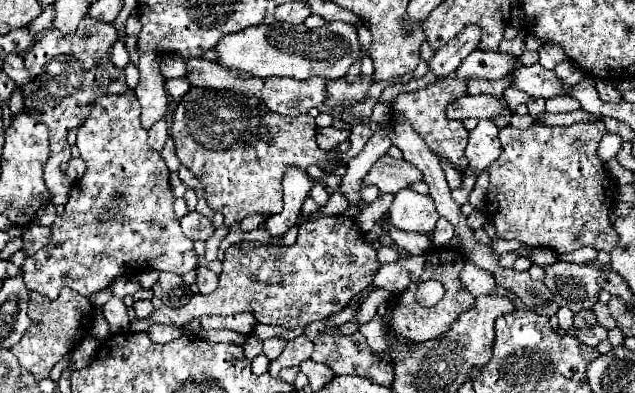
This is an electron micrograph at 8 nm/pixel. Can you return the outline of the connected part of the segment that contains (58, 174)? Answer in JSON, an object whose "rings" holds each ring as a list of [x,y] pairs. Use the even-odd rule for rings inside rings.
{"rings":[[[86,16],[72,36],[64,36],[54,28],[42,32],[24,58],[26,70],[32,76],[32,80],[22,88],[24,112],[42,122],[50,132],[50,158],[44,168],[44,180],[50,192],[50,202],[56,206],[64,204],[68,200],[68,192],[72,190],[72,182],[60,170],[60,164],[72,158],[66,134],[84,124],[92,106],[96,104],[98,94],[124,94],[128,90],[124,70],[110,62],[110,50],[116,40],[118,34],[112,24]]]}

